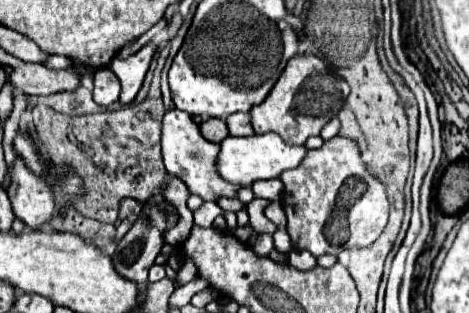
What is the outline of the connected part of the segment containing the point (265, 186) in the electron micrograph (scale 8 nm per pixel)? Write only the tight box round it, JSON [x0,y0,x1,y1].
[252,178,284,200]

